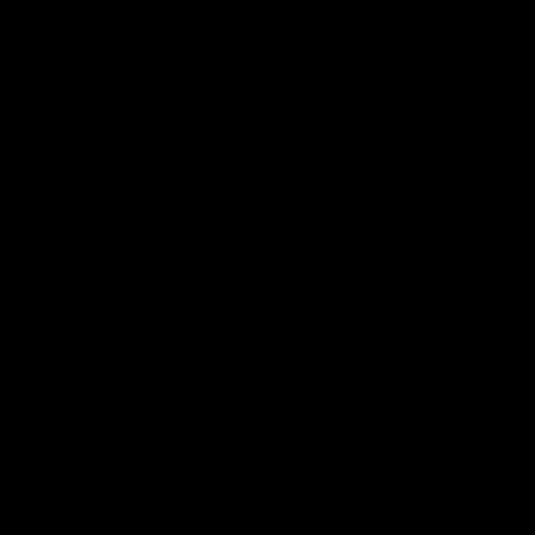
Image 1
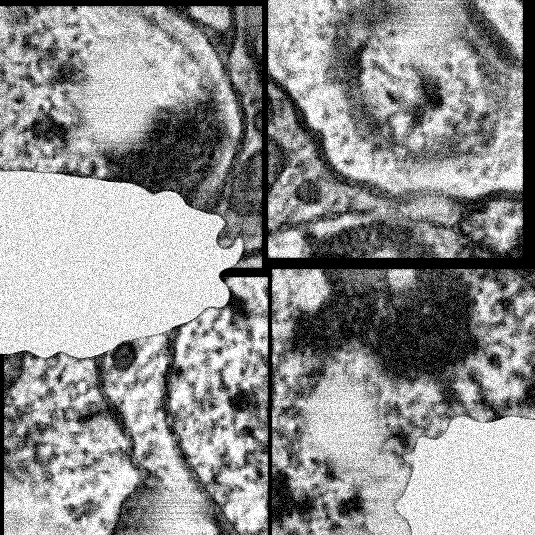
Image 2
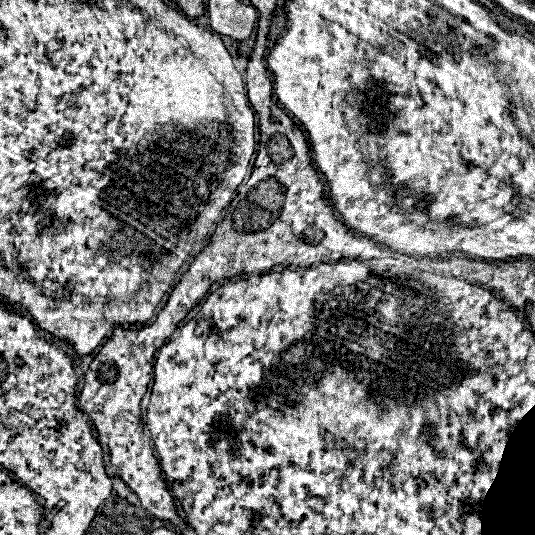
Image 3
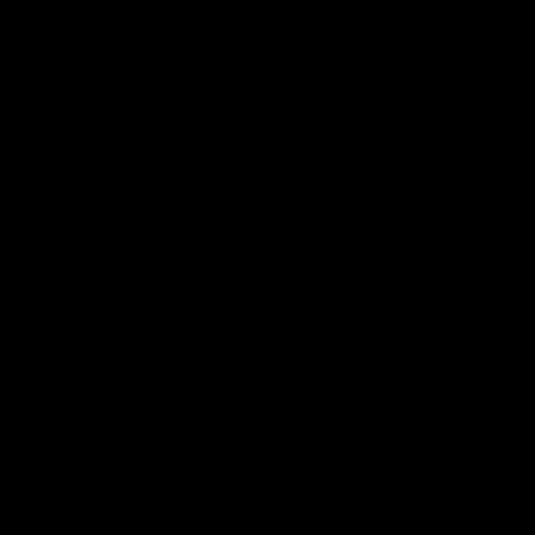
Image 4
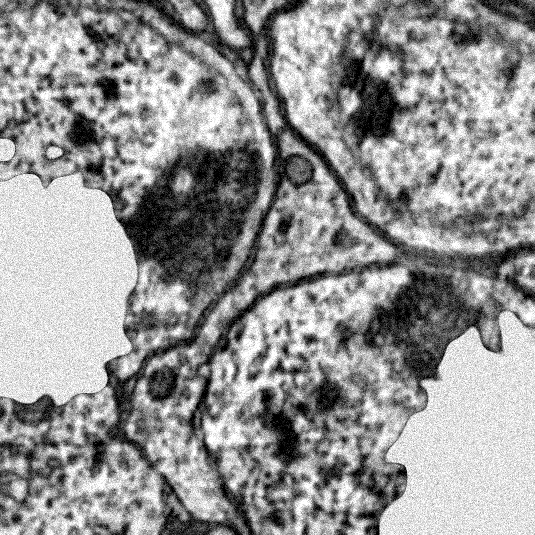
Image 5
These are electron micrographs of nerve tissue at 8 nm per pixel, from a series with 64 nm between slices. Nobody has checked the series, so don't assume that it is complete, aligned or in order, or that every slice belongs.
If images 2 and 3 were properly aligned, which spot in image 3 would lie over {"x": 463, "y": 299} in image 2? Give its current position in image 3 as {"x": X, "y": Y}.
{"x": 454, "y": 331}

